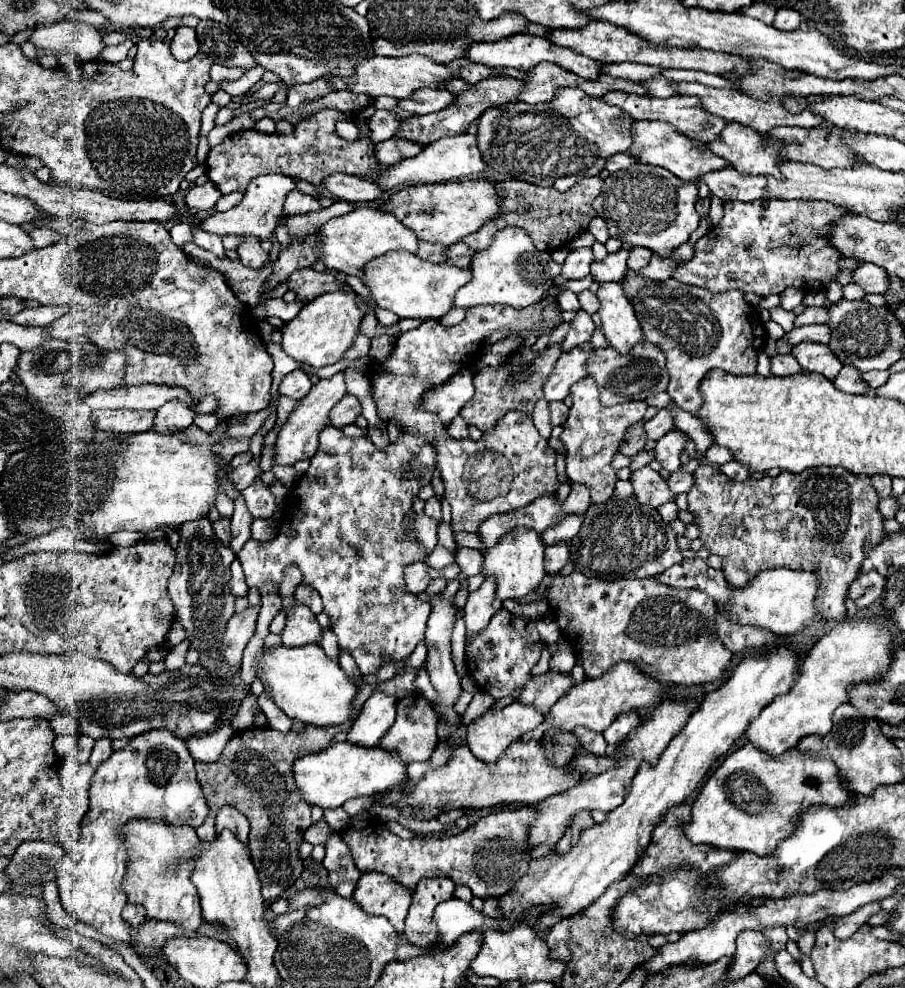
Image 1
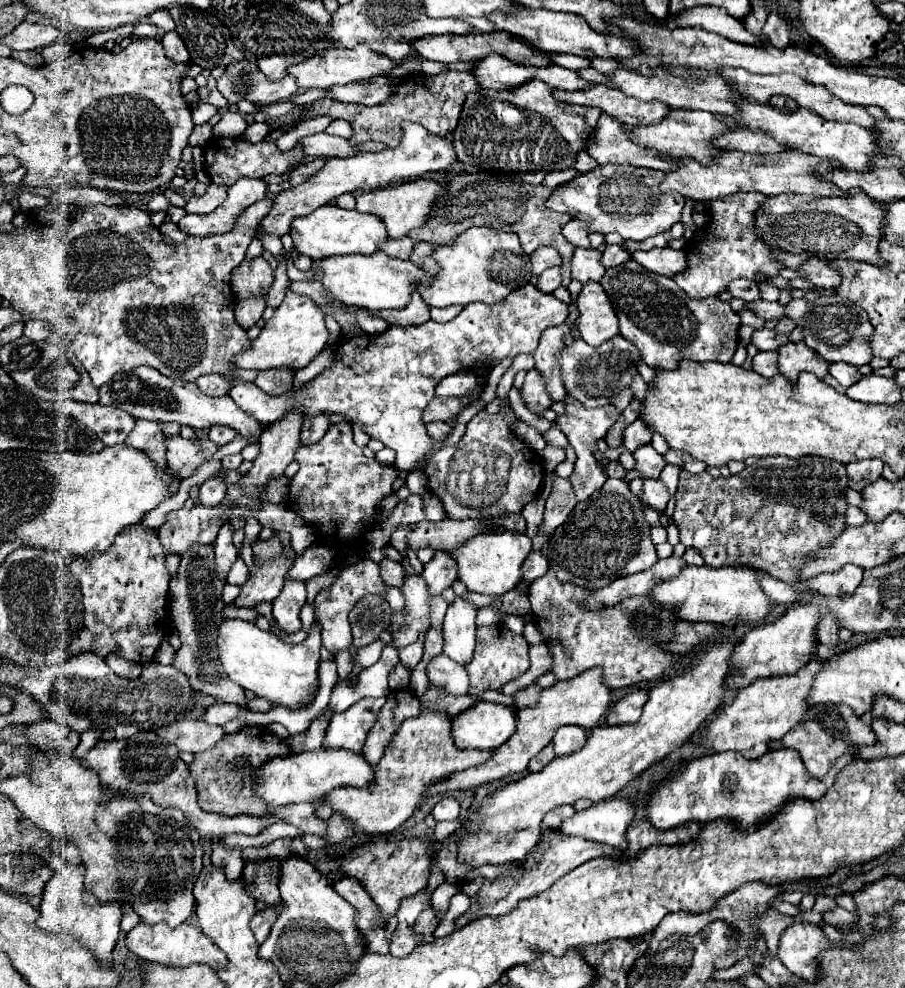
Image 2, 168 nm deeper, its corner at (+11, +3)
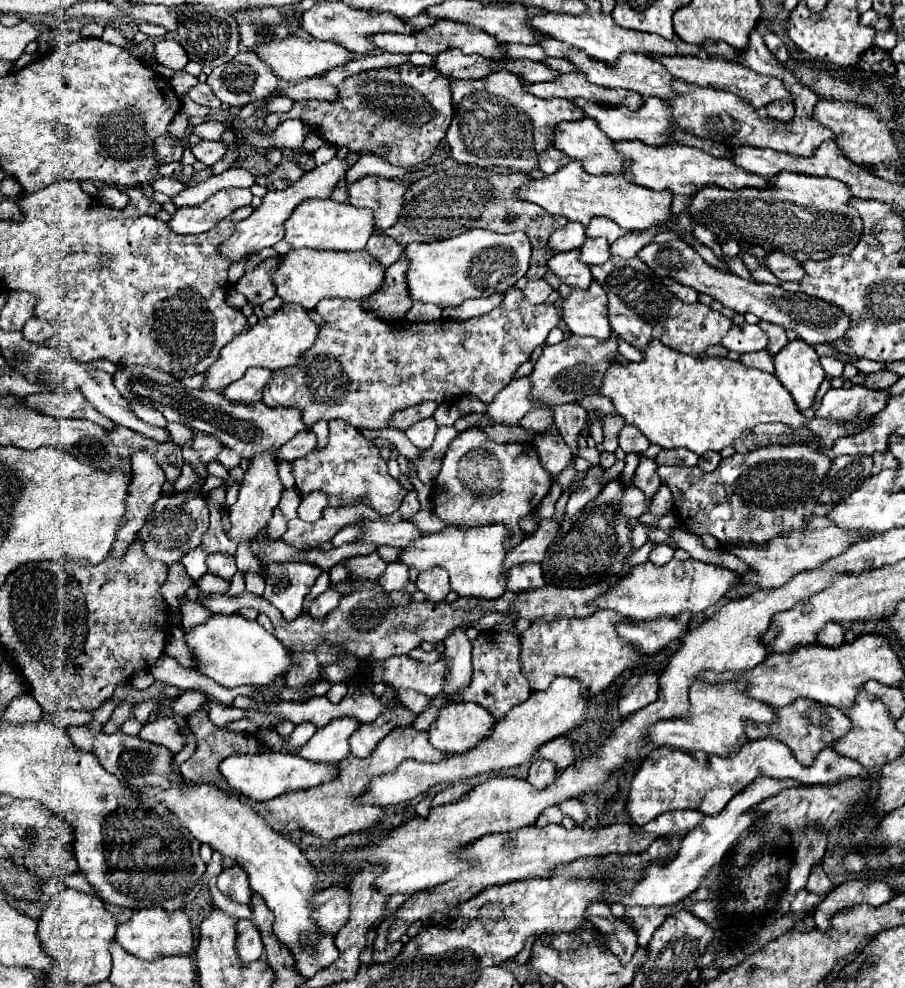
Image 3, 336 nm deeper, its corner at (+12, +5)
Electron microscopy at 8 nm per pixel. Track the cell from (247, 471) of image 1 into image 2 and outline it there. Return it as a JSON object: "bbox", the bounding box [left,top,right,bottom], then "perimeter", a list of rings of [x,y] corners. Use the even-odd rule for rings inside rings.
{"bbox":[199,475,227,507],"perimeter":[[[215,475],[199,487],[199,503],[205,507],[217,507],[221,505],[225,493],[227,493],[225,483],[219,479],[219,475]]]}

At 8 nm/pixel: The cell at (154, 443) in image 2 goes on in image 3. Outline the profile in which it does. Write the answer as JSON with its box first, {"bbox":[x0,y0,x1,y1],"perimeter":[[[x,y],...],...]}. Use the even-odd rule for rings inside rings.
{"bbox":[112,451,166,557],"perimeter":[[[134,451],[132,459],[134,479],[128,487],[126,497],[126,521],[118,529],[112,553],[118,557],[126,551],[128,543],[136,537],[138,529],[146,521],[146,515],[152,511],[152,505],[162,497],[162,483],[166,481],[164,471],[150,451]]]}

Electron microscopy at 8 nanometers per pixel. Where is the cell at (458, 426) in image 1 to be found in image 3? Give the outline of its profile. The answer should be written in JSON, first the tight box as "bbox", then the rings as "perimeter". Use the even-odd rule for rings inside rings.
{"bbox":[406,417,438,449],"perimeter":[[[430,417],[430,419],[422,419],[418,421],[416,425],[412,425],[410,429],[406,429],[406,437],[418,447],[418,449],[430,449],[434,437],[436,437],[436,431],[438,431],[438,425],[436,421]]]}

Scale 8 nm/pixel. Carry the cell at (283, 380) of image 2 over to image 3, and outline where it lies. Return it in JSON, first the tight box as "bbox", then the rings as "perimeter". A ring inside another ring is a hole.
{"bbox":[224,367,274,403],"perimeter":[[[250,367],[242,379],[230,383],[230,387],[224,389],[224,395],[230,401],[256,403],[262,399],[262,391],[266,383],[272,379],[272,375],[274,371],[266,371],[264,367]]]}

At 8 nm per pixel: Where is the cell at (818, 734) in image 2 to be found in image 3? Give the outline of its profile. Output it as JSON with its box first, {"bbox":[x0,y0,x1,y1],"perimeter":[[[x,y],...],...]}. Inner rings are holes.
{"bbox":[752,699,852,767],"perimeter":[[[796,699],[788,707],[778,709],[778,717],[780,717],[778,723],[774,723],[772,727],[770,725],[752,725],[754,727],[752,729],[754,731],[754,737],[758,739],[760,733],[770,733],[770,729],[772,729],[774,731],[774,737],[778,741],[786,743],[794,751],[794,757],[804,767],[810,767],[810,763],[814,763],[816,755],[822,749],[826,749],[836,739],[842,739],[852,729],[850,717],[842,709],[836,709],[836,707],[830,707],[830,705],[822,705],[822,703],[812,701],[812,699]]]}

